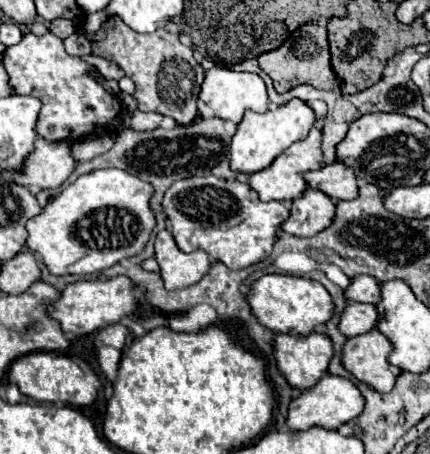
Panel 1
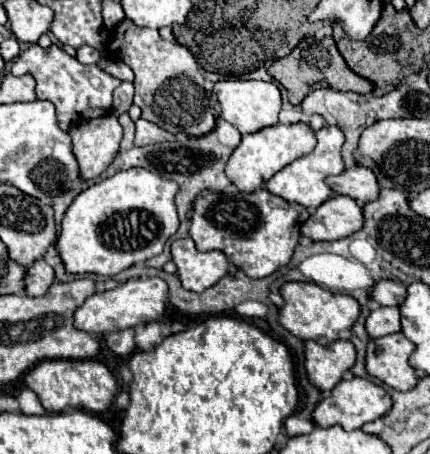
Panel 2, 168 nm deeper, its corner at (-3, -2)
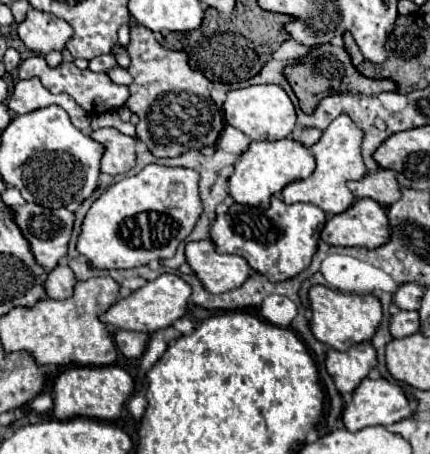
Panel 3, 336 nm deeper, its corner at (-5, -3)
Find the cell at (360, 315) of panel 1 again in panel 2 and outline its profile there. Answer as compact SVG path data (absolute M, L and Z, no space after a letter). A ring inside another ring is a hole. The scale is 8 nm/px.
M379 307L367 317L367 331L373 339L401 331L401 315L397 307Z

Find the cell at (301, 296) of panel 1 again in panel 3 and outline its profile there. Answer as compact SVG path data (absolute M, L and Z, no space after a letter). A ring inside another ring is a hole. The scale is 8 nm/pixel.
M327 286L309 288L309 306L311 306L311 320L309 320L311 334L319 342L335 350L345 350L351 348L353 344L369 342L383 318L381 302L373 294L343 294Z

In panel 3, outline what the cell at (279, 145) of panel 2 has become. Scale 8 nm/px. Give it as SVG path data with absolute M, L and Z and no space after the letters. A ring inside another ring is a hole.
M283 138L275 142L251 142L249 148L241 154L239 162L235 162L235 172L229 178L229 196L239 204L267 208L269 198L275 192L281 192L281 188L293 180L309 176L313 168L315 158L311 150L293 138Z

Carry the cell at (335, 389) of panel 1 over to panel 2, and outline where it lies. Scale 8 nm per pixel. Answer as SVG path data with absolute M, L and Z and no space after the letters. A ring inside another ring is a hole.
M353 377L353 379L343 379L331 393L331 397L323 399L317 409L313 411L313 419L317 425L321 427L331 427L331 425L341 425L345 431L353 431L363 427L365 423L371 423L383 415L387 415L387 411L391 409L391 397L387 395L387 391L379 385L375 385L373 381L361 379L361 377Z

